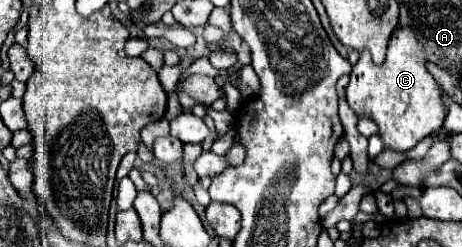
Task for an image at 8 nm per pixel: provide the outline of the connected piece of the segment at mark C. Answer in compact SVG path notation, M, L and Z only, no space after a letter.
M397 28L381 66L373 64L369 52L361 52L359 62L353 66L347 86L347 104L359 118L369 118L379 126L379 136L387 150L407 152L443 126L445 108L441 104L441 88L427 72L425 62L427 56L413 32L409 32L409 28Z

